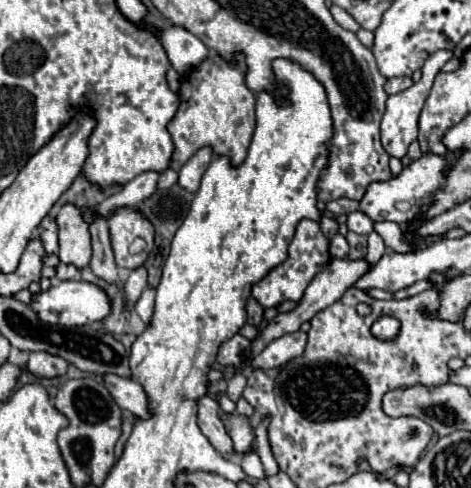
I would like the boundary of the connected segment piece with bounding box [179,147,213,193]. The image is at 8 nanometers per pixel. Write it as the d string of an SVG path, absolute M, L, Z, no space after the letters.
M201 147L179 171L179 185L187 191L197 191L201 177L209 165L209 161L213 159L213 149L211 147Z

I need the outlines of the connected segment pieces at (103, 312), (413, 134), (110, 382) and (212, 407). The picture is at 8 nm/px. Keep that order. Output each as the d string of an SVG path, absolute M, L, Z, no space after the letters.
M55 281L49 291L41 295L33 295L33 311L45 323L59 323L65 327L81 327L87 323L95 323L105 319L111 313L111 299L109 295L95 283L87 281Z
M437 51L433 53L425 65L423 65L423 77L421 81L413 83L409 89L397 93L397 95L391 95L387 99L387 111L383 115L383 121L381 121L381 145L383 149L387 151L387 155L391 157L397 157L397 159L403 159L407 155L407 149L409 145L417 139L417 119L419 119L419 113L423 109L423 103L427 101L429 97L429 91L431 91L431 85L433 85L433 79L435 75L439 73L439 69L453 57L453 51Z
M105 375L105 387L111 391L113 399L121 409L131 411L137 419L149 419L153 417L153 411L149 409L147 393L135 379L123 379L117 375Z
M199 397L197 399L197 425L201 433L209 439L209 443L225 457L233 457L231 451L231 439L227 439L227 433L223 431L223 423L219 423L217 417L219 405L211 397Z

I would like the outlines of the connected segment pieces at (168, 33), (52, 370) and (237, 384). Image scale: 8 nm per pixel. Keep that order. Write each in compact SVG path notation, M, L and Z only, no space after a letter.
M177 25L157 27L155 35L167 51L171 65L181 75L191 71L191 67L195 67L195 63L199 63L199 59L205 59L209 53L207 47L193 33Z
M29 353L29 361L27 361L27 369L35 375L35 377L63 377L67 373L67 361L59 359L55 355L47 355L47 353Z
M235 373L235 375L227 381L227 395L229 395L233 401L239 399L239 395L241 395L243 389L245 389L245 383L247 383L245 375L243 375L243 373Z

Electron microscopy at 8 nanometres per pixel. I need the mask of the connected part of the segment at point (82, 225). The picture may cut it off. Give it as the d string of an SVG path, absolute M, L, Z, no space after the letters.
M65 203L59 207L57 215L59 229L59 259L61 263L71 263L79 269L89 265L91 259L91 237L89 225L81 215L81 209L73 203Z

